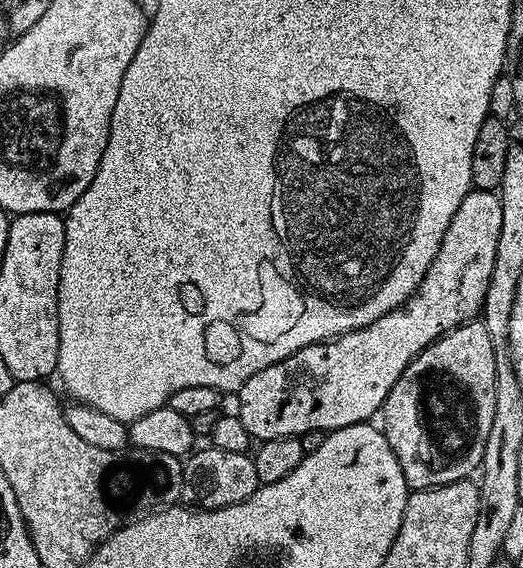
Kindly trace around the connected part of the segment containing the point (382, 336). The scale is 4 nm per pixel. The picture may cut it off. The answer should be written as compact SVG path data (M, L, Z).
M470 189L463 204L459 204L459 212L455 212L455 216L451 216L451 224L447 224L447 232L435 260L431 260L431 268L427 268L420 286L404 306L398 306L358 330L340 334L328 342L316 342L307 348L299 348L299 352L255 372L247 384L236 391L235 413L243 428L247 428L250 439L263 443L276 438L300 438L307 432L328 432L347 428L351 424L369 422L372 414L374 417L384 406L391 388L395 388L399 376L417 359L418 354L422 354L445 331L464 327L472 323L469 321L476 314L478 317L482 313L491 268L495 268L499 228L503 228L503 204L500 197L491 190Z

